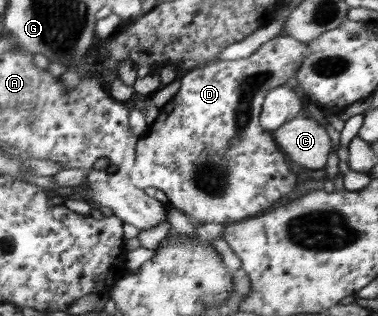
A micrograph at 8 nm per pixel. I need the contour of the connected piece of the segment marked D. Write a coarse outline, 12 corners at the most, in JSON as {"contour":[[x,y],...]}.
{"contour":[[290,36],[196,66],[138,137],[131,184],[194,223],[294,188],[259,122]]}

